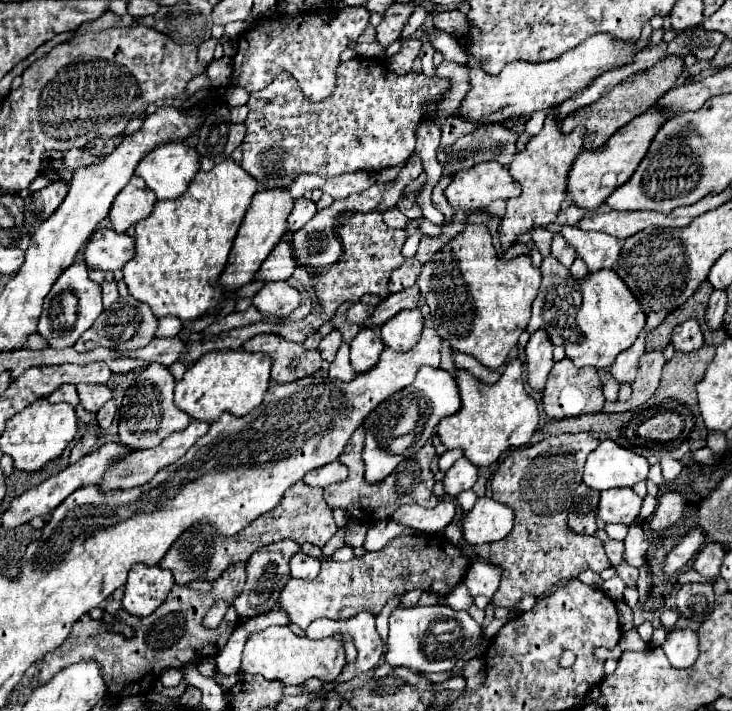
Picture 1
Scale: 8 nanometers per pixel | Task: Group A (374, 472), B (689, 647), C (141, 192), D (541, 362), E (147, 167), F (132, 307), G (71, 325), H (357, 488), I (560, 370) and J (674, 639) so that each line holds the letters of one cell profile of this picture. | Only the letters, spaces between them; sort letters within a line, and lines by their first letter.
A
B J
C
D
E
F
G
H
I

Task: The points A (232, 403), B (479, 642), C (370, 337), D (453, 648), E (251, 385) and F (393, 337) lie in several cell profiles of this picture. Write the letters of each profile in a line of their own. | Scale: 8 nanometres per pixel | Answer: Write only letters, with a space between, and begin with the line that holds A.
A E
B D
C
F

